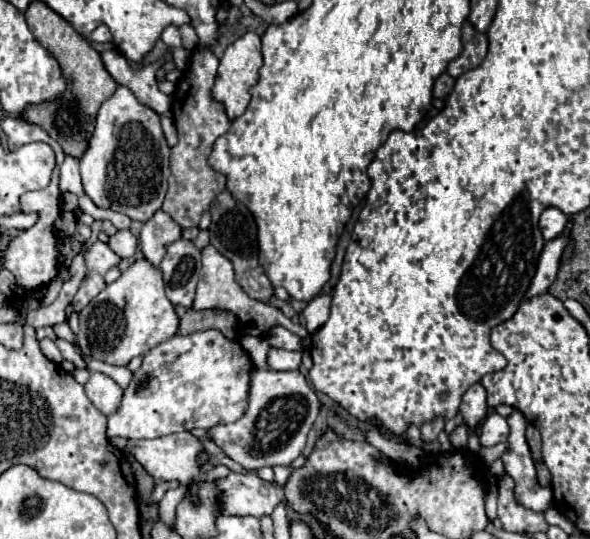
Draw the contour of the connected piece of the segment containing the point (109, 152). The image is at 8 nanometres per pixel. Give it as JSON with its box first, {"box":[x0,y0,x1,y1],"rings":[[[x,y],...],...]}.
{"box":[79,86,169,222],"rings":[[[117,86],[115,94],[101,106],[79,172],[85,194],[99,208],[123,212],[131,220],[139,222],[147,222],[161,208],[169,178],[169,146],[159,116],[151,108],[143,106],[129,88]]]}

